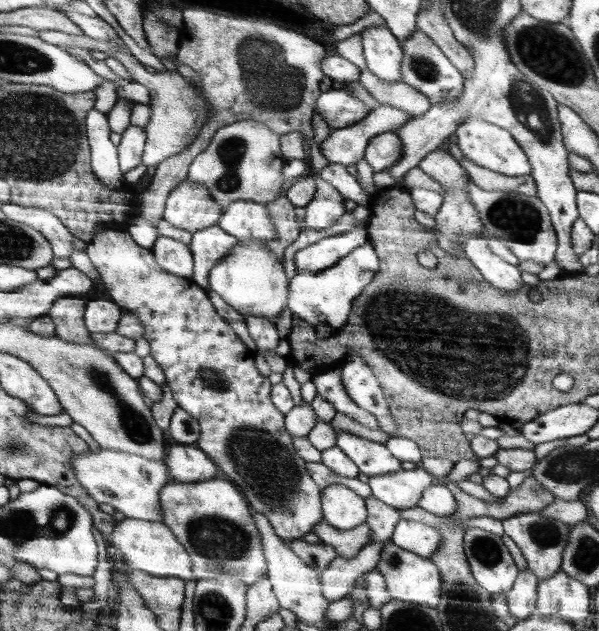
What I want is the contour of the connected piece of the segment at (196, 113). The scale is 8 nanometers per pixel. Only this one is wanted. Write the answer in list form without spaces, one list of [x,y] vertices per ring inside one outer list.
[[[39,30],[36,36],[49,42],[54,46],[67,47],[67,46],[79,46],[85,48],[107,52],[110,57],[119,60],[128,70],[128,74],[132,76],[132,81],[146,86],[148,89],[150,98],[146,103],[147,108],[150,109],[151,115],[146,126],[143,129],[146,133],[145,147],[143,155],[141,156],[141,164],[145,164],[147,167],[156,166],[161,164],[162,161],[166,161],[167,158],[174,157],[179,152],[183,152],[187,146],[193,144],[199,132],[203,128],[203,125],[209,120],[209,112],[211,110],[211,104],[206,100],[201,86],[192,86],[178,71],[157,71],[156,74],[148,72],[144,65],[140,63],[130,53],[128,47],[119,46],[119,44],[106,43],[103,40],[94,40],[86,35],[69,35],[67,33],[54,30]]]

